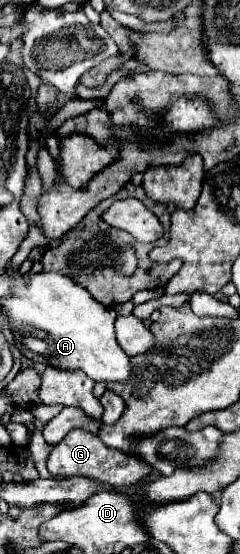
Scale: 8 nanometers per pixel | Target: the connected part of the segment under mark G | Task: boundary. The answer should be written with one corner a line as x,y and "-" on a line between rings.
73,429
57,447
53,447
49,459
47,459
47,469
53,475
63,475
63,477
93,477
93,481
101,481
101,485
137,485
143,481
153,469
151,465
143,463
141,457
129,455
121,449
107,447
99,437
83,431
83,429

